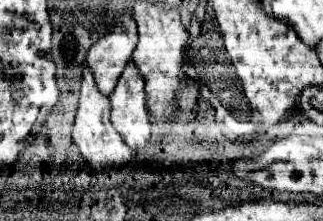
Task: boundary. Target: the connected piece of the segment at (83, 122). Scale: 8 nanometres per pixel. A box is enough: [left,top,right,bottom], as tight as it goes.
[74,68,132,172]

